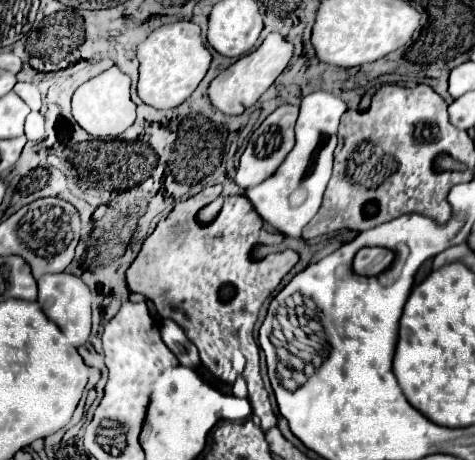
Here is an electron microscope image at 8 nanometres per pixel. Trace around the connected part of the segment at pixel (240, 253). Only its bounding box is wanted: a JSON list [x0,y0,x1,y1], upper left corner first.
[127,185,299,431]

